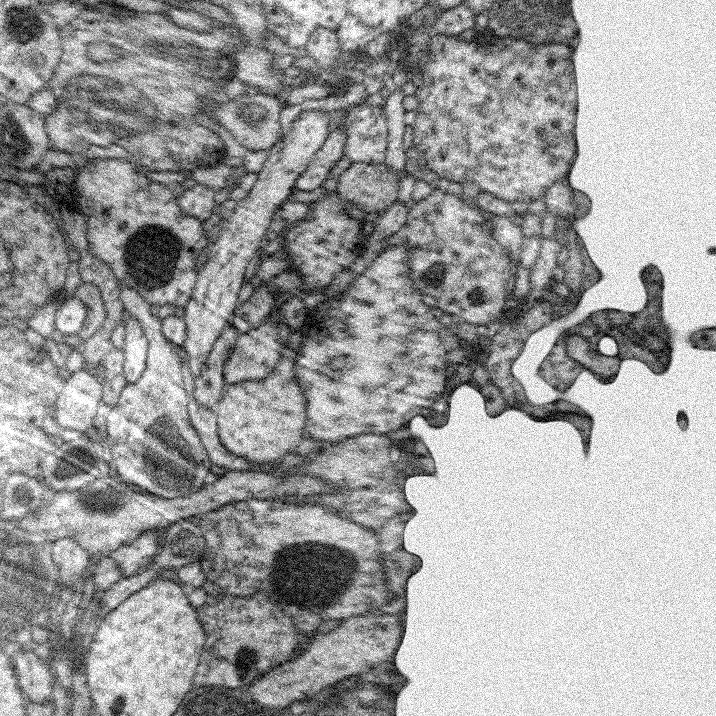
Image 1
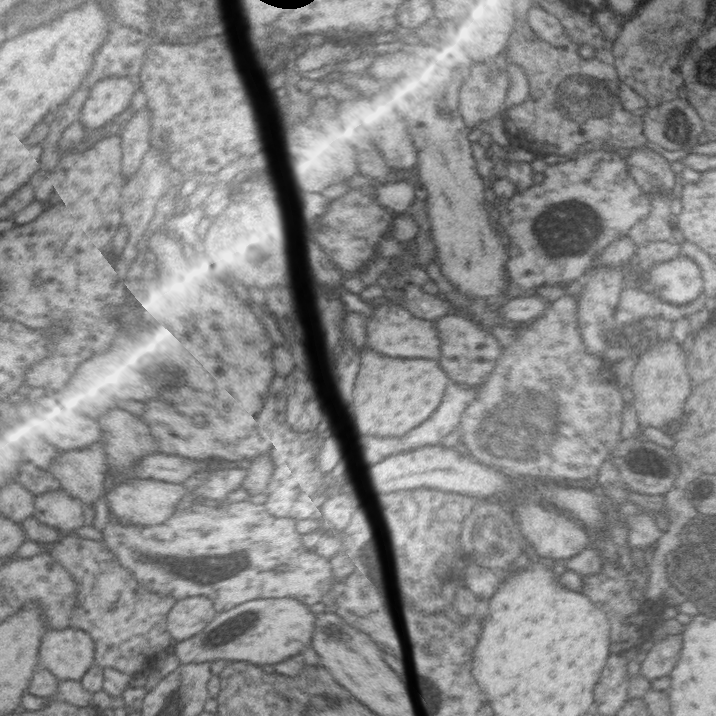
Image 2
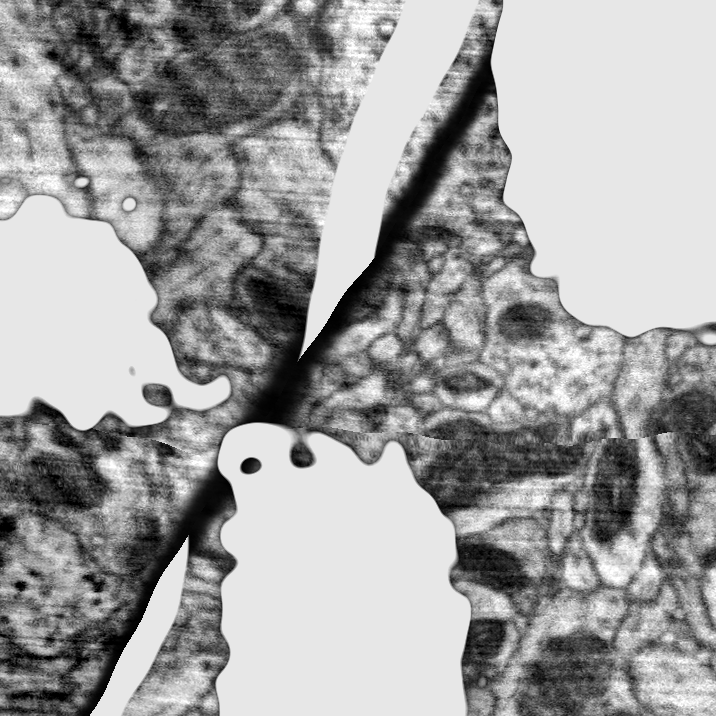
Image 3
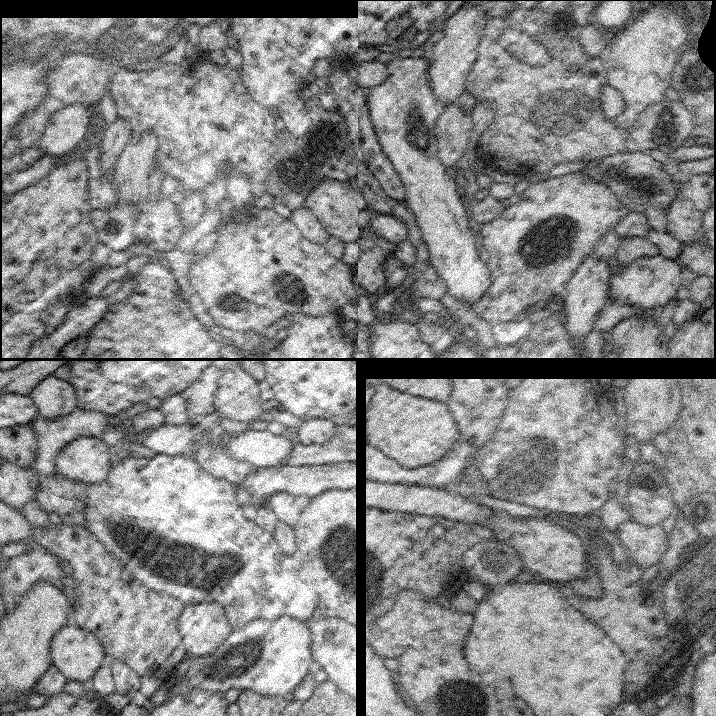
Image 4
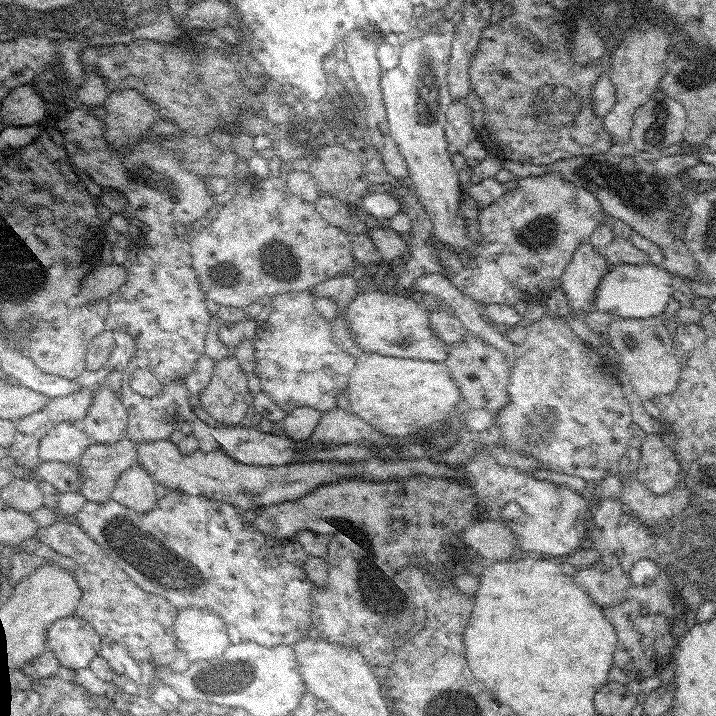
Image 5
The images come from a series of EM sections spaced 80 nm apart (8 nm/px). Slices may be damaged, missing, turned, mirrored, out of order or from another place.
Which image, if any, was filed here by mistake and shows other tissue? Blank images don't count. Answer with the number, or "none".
3

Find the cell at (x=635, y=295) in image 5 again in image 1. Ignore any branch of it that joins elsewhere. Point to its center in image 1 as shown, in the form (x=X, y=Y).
(x=69, y=319)

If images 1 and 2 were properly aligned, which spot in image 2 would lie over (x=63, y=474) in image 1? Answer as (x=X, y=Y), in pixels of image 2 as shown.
(x=663, y=473)

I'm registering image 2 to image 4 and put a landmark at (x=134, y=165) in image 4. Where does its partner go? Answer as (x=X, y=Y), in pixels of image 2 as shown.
(x=164, y=138)

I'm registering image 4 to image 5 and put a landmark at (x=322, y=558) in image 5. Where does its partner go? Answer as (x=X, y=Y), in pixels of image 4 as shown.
(x=293, y=520)

